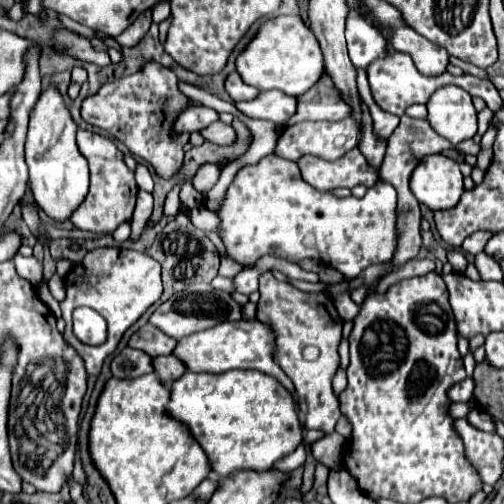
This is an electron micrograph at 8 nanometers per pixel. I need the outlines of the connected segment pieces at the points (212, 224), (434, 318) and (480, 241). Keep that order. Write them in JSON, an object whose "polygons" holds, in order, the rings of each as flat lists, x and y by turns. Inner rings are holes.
{"polygons":[[[205,205,195,207,191,211,191,223,201,231,217,231,217,217]],[[439,273,403,279,385,293,363,301,349,337,351,363,347,367,347,389,339,395,341,413,353,425,353,441,343,465,355,475,359,487,371,499,393,499,399,503,419,503,427,497,443,497,449,503,469,501,481,489,481,479,463,455,463,443,447,415,449,385,465,379,463,359,457,351,457,329,447,299,447,287]],[[477,233,477,235,471,235,469,239,465,239,462,244,462,249,465,252,471,253,471,255,476,255,479,251,483,251,487,239,491,237,491,233]]]}

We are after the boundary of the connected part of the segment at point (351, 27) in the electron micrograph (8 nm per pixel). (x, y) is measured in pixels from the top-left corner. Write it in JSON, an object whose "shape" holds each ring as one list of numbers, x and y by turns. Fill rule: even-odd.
{"shape":[[357,13,349,15,345,37,353,65,363,69,367,69,371,61,381,57,389,45,387,39,381,35,381,31,375,29,375,25,371,25,369,21,361,21]]}

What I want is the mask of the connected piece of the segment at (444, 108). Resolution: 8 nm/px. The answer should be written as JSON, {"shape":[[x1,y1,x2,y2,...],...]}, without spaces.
{"shape":[[457,85,439,87,429,97,427,109,431,127,453,145,477,133,477,111,471,103,471,95]]}

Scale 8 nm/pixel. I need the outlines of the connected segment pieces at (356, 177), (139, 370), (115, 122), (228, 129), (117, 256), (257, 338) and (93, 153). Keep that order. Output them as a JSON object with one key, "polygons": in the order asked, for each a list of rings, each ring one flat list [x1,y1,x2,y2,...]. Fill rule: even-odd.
{"polygons":[[[351,149,339,161,305,155,297,163,303,179,317,191,331,191,337,187,353,189,355,185,373,187,379,175,379,169,369,165,359,149]],[[127,347,111,361,113,377,139,377,139,375,145,375,151,371,153,371,151,357,137,349]],[[147,61,141,73,105,83,95,95,89,95,81,105,81,117,119,139,133,155,145,159,157,175,167,179,179,171,183,163,183,145,189,141,187,133,175,139,169,135,173,121,187,107,187,101,189,99,177,89,175,73,157,61]],[[221,119,213,121,209,127,201,129,199,133,205,137,205,141,211,141,211,143,215,143,219,147,231,147,237,141,237,133,235,133,233,125,223,123]],[[97,247,89,251,79,265,75,265,67,275,65,275,65,289,67,295,59,303,65,319,65,341,83,357,85,369,89,375,99,375,103,359,111,355,121,339,121,335,161,297,163,287,161,287,161,265,135,249,125,249,125,247],[87,305,95,309,105,321,107,321,107,341,97,347,89,347,79,343,73,337,73,331,69,327,69,317,75,307]],[[225,321,221,325,215,325,211,329,193,333,189,337,183,337,181,341,177,341,173,355,177,359,181,359,185,363,185,367,189,371,195,373,225,373,231,369,257,369,261,373,273,375,275,379,279,379,291,393,293,391,293,383,281,373,281,369,277,369,277,365,271,359,273,353,273,333,267,325,253,321]],[[79,129,77,131,77,145,83,157,89,161,91,169,91,187,85,197,85,201,75,209,71,215,71,223,85,231,97,231,97,233,113,233,123,221,131,219,133,207,135,207,135,191,137,183,133,179,133,171,123,163,123,153,115,147,115,143,99,133]]]}

